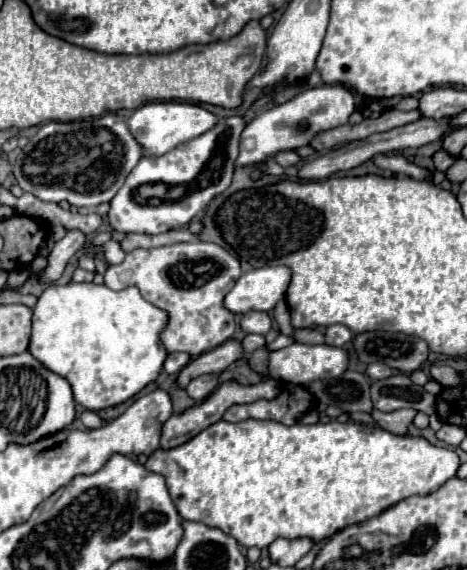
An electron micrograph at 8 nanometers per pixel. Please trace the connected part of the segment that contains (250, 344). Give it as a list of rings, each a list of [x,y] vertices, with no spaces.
[[[245,335],[245,339],[241,341],[243,343],[243,349],[247,353],[259,349],[259,347],[265,347],[265,337],[263,335]]]

